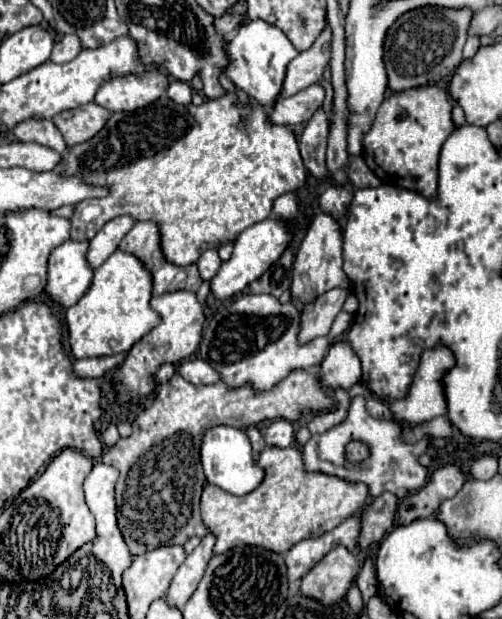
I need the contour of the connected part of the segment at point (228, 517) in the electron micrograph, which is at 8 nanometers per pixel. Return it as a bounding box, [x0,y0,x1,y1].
[202,446,368,554]

